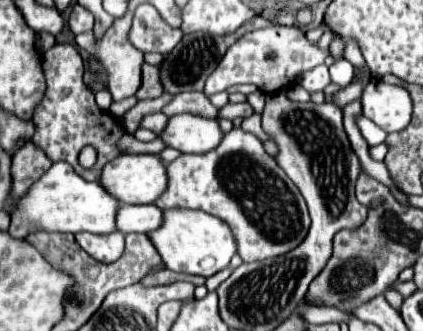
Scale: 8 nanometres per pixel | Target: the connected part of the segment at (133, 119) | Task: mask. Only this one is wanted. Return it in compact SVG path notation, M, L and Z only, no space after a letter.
M162 93L162 97L158 97L158 99L138 101L130 111L124 113L124 117L122 117L124 129L126 129L128 133L134 133L136 129L140 129L140 123L142 123L142 119L144 119L146 115L150 115L150 113L160 113L162 107L168 105L172 99L174 99L174 95Z

